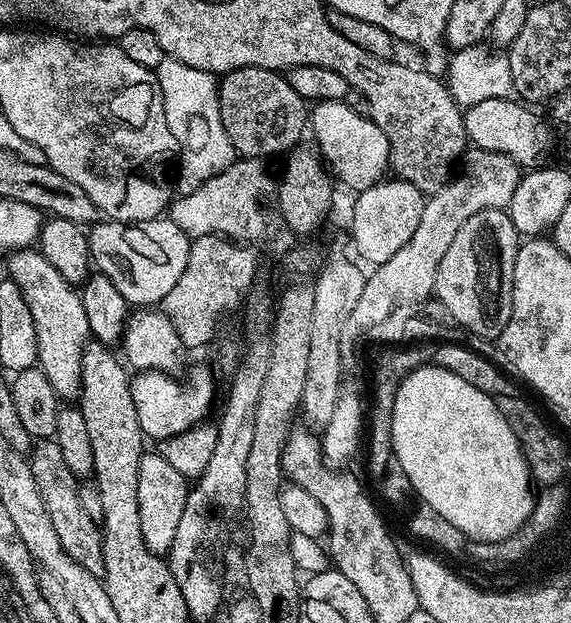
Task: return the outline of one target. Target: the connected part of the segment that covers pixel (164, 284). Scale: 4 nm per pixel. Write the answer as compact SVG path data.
M170 217L136 223L99 221L90 228L87 240L94 270L109 277L121 297L139 309L162 304L173 285L177 285L181 273L185 273L185 261L189 261L191 248L189 236Z

